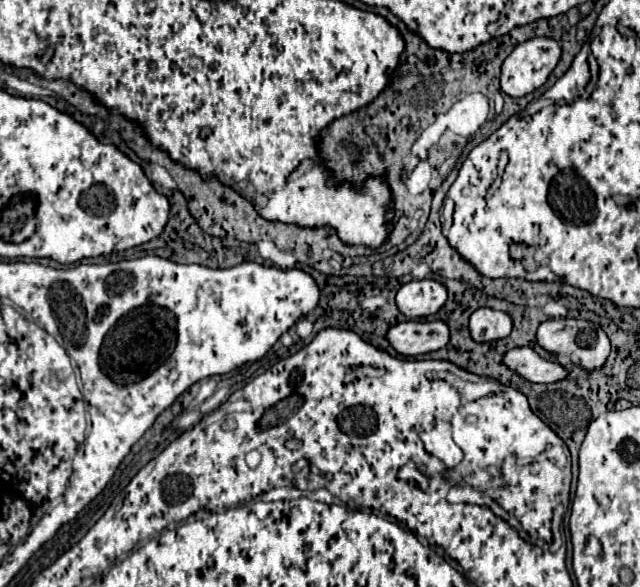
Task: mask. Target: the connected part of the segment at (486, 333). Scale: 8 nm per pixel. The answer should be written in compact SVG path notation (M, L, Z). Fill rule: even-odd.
M488 307L476 309L470 317L470 333L476 343L490 343L508 337L512 331L512 319L504 311Z

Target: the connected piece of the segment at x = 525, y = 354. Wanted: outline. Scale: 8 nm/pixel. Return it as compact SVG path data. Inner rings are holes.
M514 347L506 351L502 363L530 383L554 383L566 377L566 371L560 363L544 361L530 347Z

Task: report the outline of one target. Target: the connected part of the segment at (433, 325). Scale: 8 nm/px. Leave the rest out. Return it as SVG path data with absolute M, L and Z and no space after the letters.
M404 321L390 327L386 339L396 353L416 357L442 349L450 339L450 331L444 321Z

